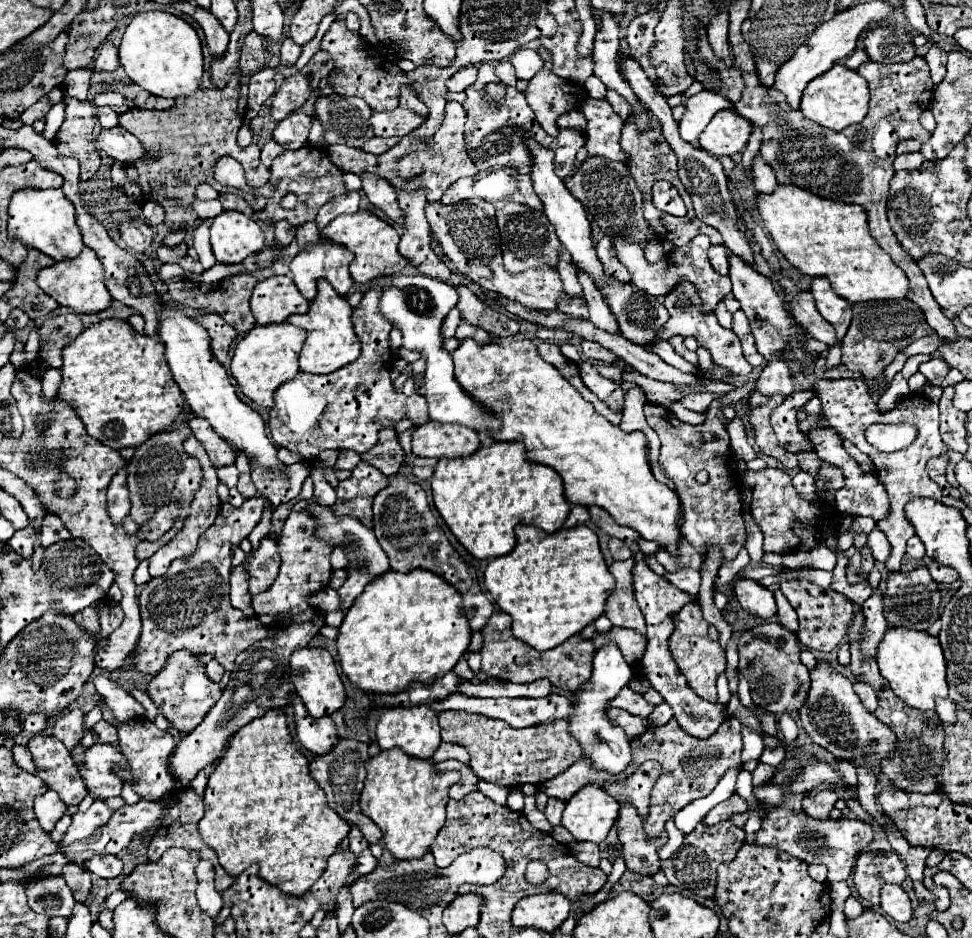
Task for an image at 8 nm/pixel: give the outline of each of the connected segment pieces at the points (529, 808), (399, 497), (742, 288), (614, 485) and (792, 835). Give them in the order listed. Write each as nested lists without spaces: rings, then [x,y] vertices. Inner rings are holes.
[[[537,790],[535,794],[526,796],[524,798],[525,804],[523,814],[525,814],[525,817],[527,818],[527,820],[529,820],[529,822],[531,822],[534,828],[545,833],[551,833],[553,827],[547,821],[544,813],[542,811],[539,811],[536,807],[535,797],[537,796],[537,794],[539,794],[539,790]]]
[[[403,472],[389,476],[389,484],[383,490],[379,490],[379,494],[375,494],[373,498],[373,530],[381,548],[389,556],[391,568],[397,572],[411,572],[423,568],[445,578],[451,586],[455,586],[461,592],[463,610],[467,614],[469,626],[473,630],[481,630],[487,624],[489,616],[493,614],[493,604],[481,592],[477,576],[467,574],[467,564],[449,544],[445,532],[437,526],[439,526],[437,518],[431,514],[431,506],[427,502],[425,492],[417,482],[411,482]]]
[[[729,254],[729,278],[733,282],[733,294],[739,300],[741,310],[745,312],[745,316],[747,316],[747,320],[751,324],[751,332],[755,336],[757,350],[759,350],[759,354],[763,354],[765,360],[769,360],[773,354],[781,354],[781,358],[797,360],[797,362],[803,364],[803,368],[807,368],[807,364],[809,364],[809,360],[813,356],[829,350],[827,344],[817,342],[813,338],[809,338],[805,342],[805,346],[799,348],[799,342],[797,342],[797,336],[795,336],[795,324],[787,318],[787,312],[783,308],[783,302],[775,294],[775,290],[771,286],[771,280],[767,276],[759,274],[757,270],[753,270],[749,264],[745,264],[741,258],[737,258],[733,254]],[[785,348],[787,348],[787,354],[783,354]]]
[[[515,334],[515,336],[511,336],[511,338],[495,338],[495,340],[489,342],[489,344],[477,344],[475,340],[467,338],[467,340],[461,342],[461,346],[459,346],[451,356],[453,356],[453,362],[455,362],[455,378],[459,380],[459,384],[463,386],[463,390],[469,392],[473,398],[477,398],[477,400],[483,402],[489,410],[493,410],[495,414],[499,414],[499,416],[503,418],[503,428],[493,436],[495,440],[499,440],[499,442],[521,442],[521,444],[527,448],[527,458],[529,458],[531,462],[541,462],[541,464],[545,464],[545,466],[555,468],[557,474],[563,478],[565,498],[567,498],[569,504],[601,506],[601,508],[605,508],[605,510],[615,518],[617,524],[629,526],[629,528],[637,530],[641,538],[657,542],[661,548],[665,548],[665,550],[667,550],[671,556],[675,556],[675,558],[679,556],[679,550],[677,550],[677,548],[679,548],[679,540],[681,540],[681,530],[679,530],[679,524],[677,524],[677,522],[679,522],[679,516],[681,516],[681,502],[679,502],[679,496],[677,496],[675,490],[671,490],[669,486],[665,486],[665,484],[661,484],[661,482],[655,480],[655,476],[653,476],[653,472],[651,472],[651,464],[647,462],[647,458],[649,458],[649,448],[647,448],[647,438],[645,438],[643,432],[623,432],[623,430],[619,430],[619,426],[613,426],[609,420],[605,420],[603,416],[599,416],[599,414],[593,410],[593,406],[559,374],[559,370],[555,370],[555,366],[547,364],[547,362],[539,356],[535,342],[533,342],[531,338],[527,338],[527,336],[523,336],[523,334]]]
[[[779,806],[769,810],[763,818],[761,830],[755,834],[755,844],[779,848],[807,864],[825,864],[829,868],[829,882],[839,882],[847,880],[857,854],[873,840],[873,836],[873,828],[861,820],[815,820],[801,810],[787,810]]]

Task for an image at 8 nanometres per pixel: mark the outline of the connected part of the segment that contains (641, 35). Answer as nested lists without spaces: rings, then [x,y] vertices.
[[[649,10],[643,16],[637,16],[629,28],[627,28],[627,44],[629,44],[629,54],[631,58],[635,58],[641,66],[643,72],[651,78],[651,82],[657,82],[655,76],[655,66],[651,66],[651,48],[655,48],[653,44],[653,26],[657,26],[659,22],[659,12],[657,10]]]

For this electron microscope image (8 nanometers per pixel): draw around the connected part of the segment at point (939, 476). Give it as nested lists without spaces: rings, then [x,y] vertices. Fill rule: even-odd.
[[[939,456],[939,458],[931,458],[929,462],[927,462],[927,472],[929,472],[929,476],[941,486],[941,492],[943,492],[943,496],[947,496],[949,492],[951,492],[951,486],[949,486],[949,482],[945,480],[945,468],[947,468],[947,456]]]

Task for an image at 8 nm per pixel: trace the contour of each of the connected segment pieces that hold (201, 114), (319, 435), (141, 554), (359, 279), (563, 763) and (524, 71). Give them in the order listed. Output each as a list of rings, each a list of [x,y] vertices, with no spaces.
[[[249,32],[245,38],[245,44],[241,48],[241,60],[227,82],[225,90],[219,90],[217,86],[207,86],[197,90],[195,96],[179,98],[175,104],[167,110],[143,110],[143,108],[131,108],[123,114],[119,114],[119,124],[127,128],[133,136],[139,138],[139,142],[147,150],[151,150],[151,158],[141,156],[135,162],[125,164],[127,168],[135,168],[139,172],[137,184],[143,192],[143,198],[151,198],[153,202],[159,202],[165,210],[165,226],[171,230],[187,230],[191,232],[197,222],[195,216],[187,216],[175,208],[173,200],[181,198],[183,202],[195,198],[195,190],[199,184],[211,184],[213,186],[213,164],[219,156],[231,156],[243,166],[247,184],[253,188],[259,188],[267,184],[269,170],[261,166],[259,162],[259,148],[239,148],[235,142],[235,136],[241,128],[241,122],[247,114],[247,84],[249,78],[265,68],[265,50],[263,50],[265,38],[261,34]]]
[[[379,288],[367,290],[361,304],[353,310],[353,326],[361,340],[361,354],[355,362],[331,372],[331,374],[307,374],[299,372],[293,380],[287,380],[275,390],[275,406],[269,410],[269,430],[271,438],[277,446],[289,448],[291,452],[299,452],[307,462],[315,460],[317,454],[325,448],[331,450],[355,450],[359,454],[371,450],[379,440],[381,428],[393,428],[403,418],[411,418],[415,426],[425,424],[429,420],[427,414],[427,402],[423,396],[405,396],[397,394],[393,390],[393,382],[389,378],[389,372],[393,368],[393,356],[389,346],[389,332],[391,326],[387,320],[383,320],[379,308]]]
[[[163,536],[163,538],[161,538],[161,540],[157,540],[157,542],[145,542],[145,544],[140,544],[143,541],[147,541],[147,540],[142,540],[139,542],[139,546],[137,546],[137,560],[143,560],[143,558],[149,558],[149,556],[151,556],[151,554],[153,554],[153,552],[155,552],[155,550],[157,550],[157,548],[159,548],[159,546],[163,546],[163,544],[167,544],[167,538],[165,538],[165,536]]]
[[[359,210],[351,216],[347,214],[347,216],[335,218],[335,222],[325,226],[321,236],[329,238],[337,244],[343,244],[345,248],[349,248],[355,254],[349,270],[351,270],[351,276],[357,284],[367,284],[369,280],[373,280],[377,276],[399,274],[409,264],[407,258],[403,258],[397,250],[397,246],[399,246],[397,230],[391,224],[387,224],[385,220],[381,220],[379,216],[375,216],[373,212],[369,212],[369,210]]]
[[[447,710],[439,714],[441,738],[443,742],[453,742],[465,746],[471,756],[471,768],[475,774],[491,784],[519,788],[523,784],[535,784],[561,774],[573,762],[583,758],[583,750],[571,734],[567,734],[567,722],[555,720],[531,728],[511,728],[503,720],[483,718],[481,714],[467,714],[459,710]]]
[[[517,50],[511,56],[511,64],[515,66],[519,80],[531,80],[543,68],[543,58],[537,50]]]

